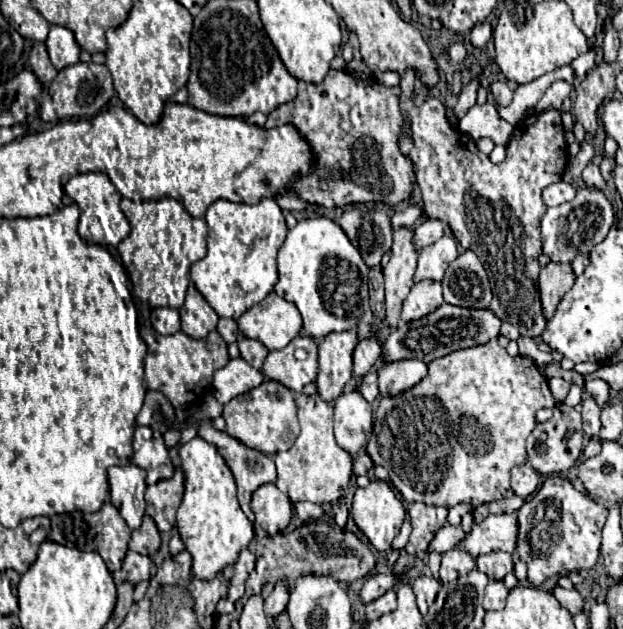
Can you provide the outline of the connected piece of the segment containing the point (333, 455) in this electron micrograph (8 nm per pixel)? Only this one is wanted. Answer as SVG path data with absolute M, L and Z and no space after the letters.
M297 396L299 424L301 434L287 452L275 454L275 466L279 480L287 478L287 494L293 504L297 502L315 502L315 504L333 504L349 492L351 480L351 456L337 446L333 436L333 406L315 396Z

